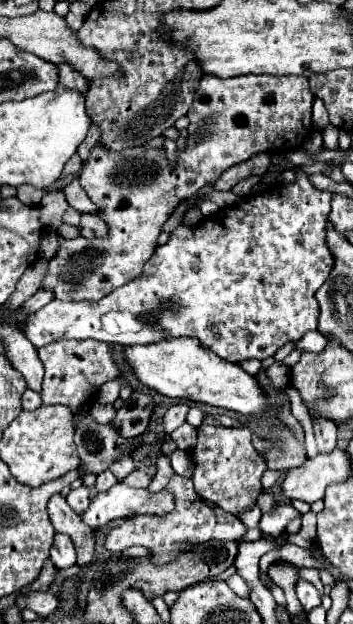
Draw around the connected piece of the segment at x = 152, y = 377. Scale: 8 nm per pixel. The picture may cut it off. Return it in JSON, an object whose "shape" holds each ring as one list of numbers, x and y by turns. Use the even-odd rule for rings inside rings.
{"shape":[[175,337,149,345,131,345,123,349,123,357,145,387,155,389,165,397,209,403,213,407,223,407,241,415,253,415,263,411,265,395,259,383,237,363,227,363,219,359,213,351,203,347,193,337]]}

